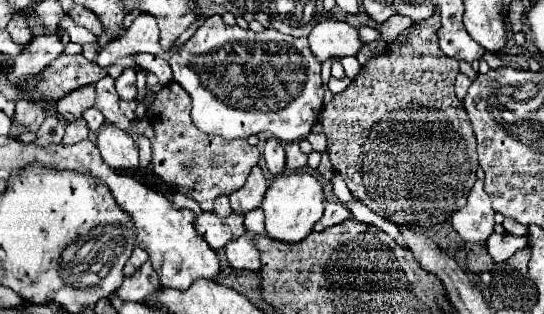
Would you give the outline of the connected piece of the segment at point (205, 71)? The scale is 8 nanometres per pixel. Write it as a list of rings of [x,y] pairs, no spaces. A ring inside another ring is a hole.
[[[208,16],[206,22],[196,30],[196,34],[178,48],[178,52],[168,60],[170,66],[172,66],[172,72],[174,72],[174,80],[190,94],[192,98],[192,122],[198,130],[202,130],[204,134],[210,134],[210,136],[218,136],[222,140],[236,140],[236,138],[248,138],[252,134],[264,134],[268,132],[270,136],[282,140],[282,142],[296,142],[300,138],[306,138],[314,126],[314,122],[318,120],[318,114],[322,112],[322,96],[324,96],[324,88],[322,88],[322,80],[320,80],[320,62],[318,58],[312,54],[310,46],[308,46],[308,40],[306,38],[294,38],[290,34],[282,34],[274,28],[264,28],[262,32],[252,32],[250,28],[240,28],[238,24],[234,26],[228,26],[224,24],[222,16]]]

